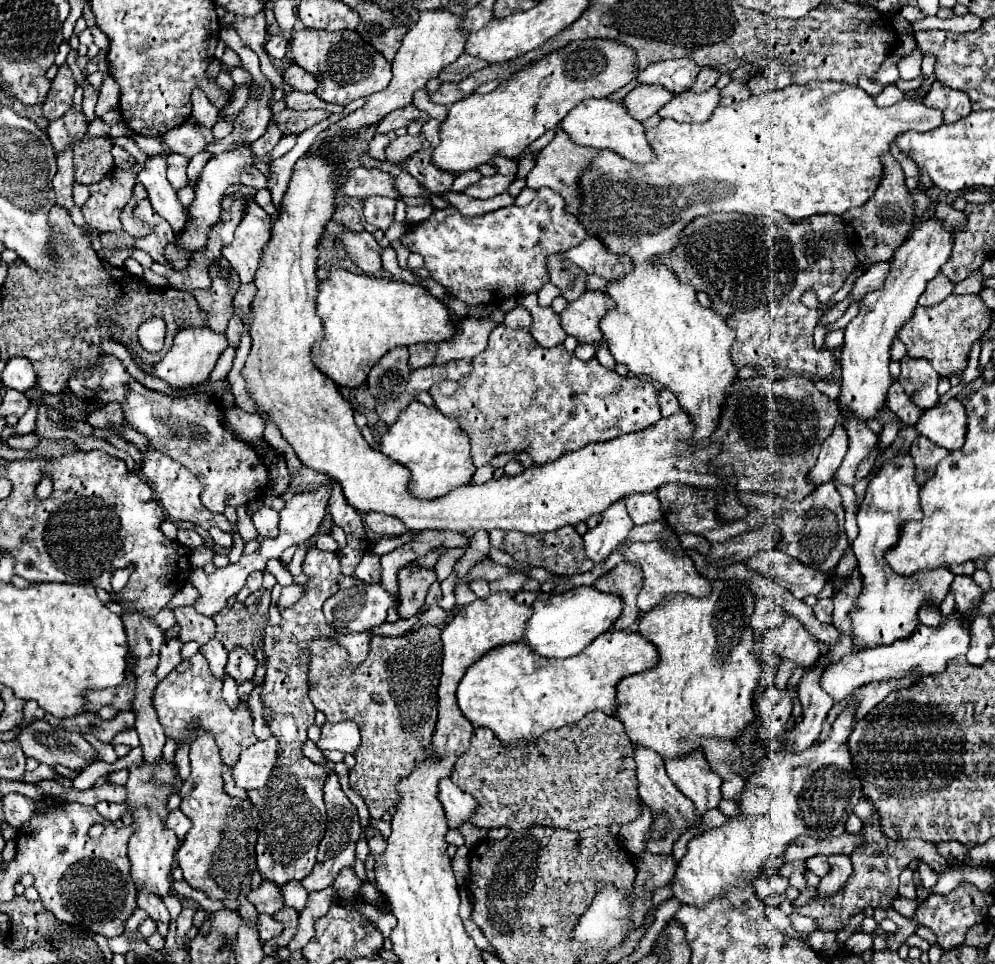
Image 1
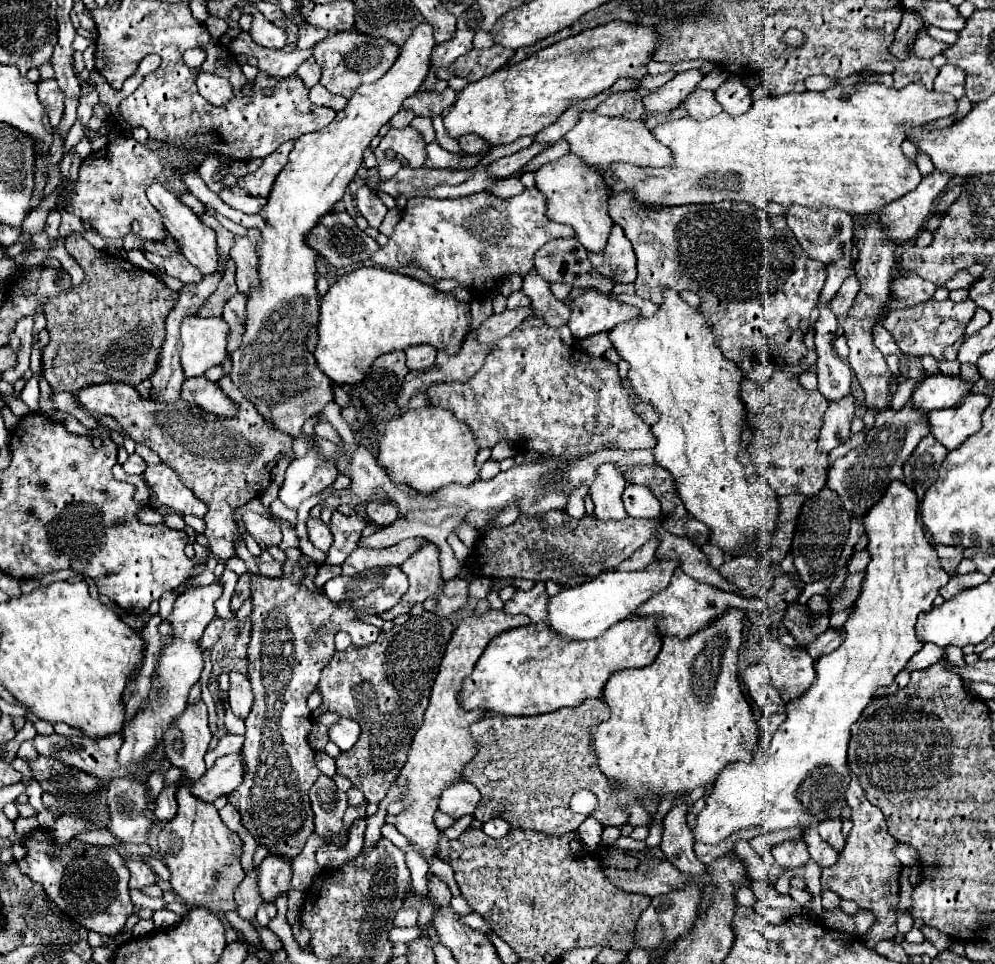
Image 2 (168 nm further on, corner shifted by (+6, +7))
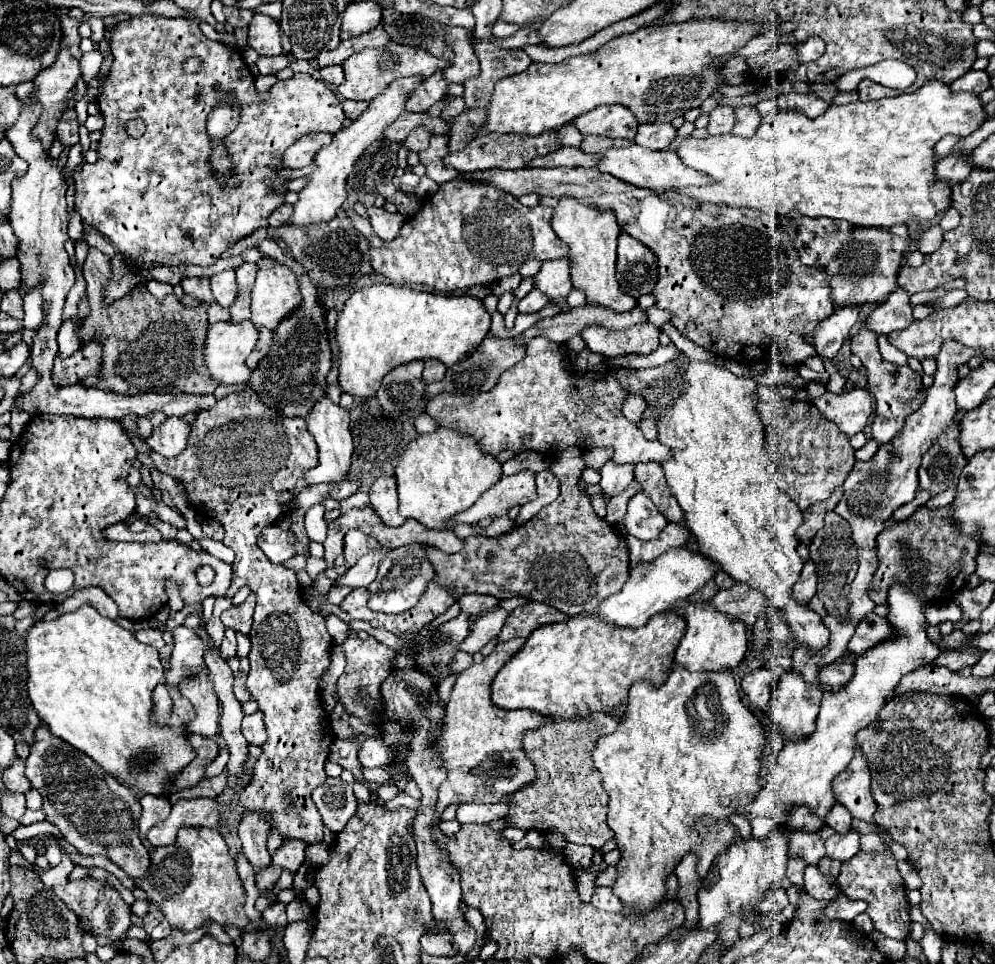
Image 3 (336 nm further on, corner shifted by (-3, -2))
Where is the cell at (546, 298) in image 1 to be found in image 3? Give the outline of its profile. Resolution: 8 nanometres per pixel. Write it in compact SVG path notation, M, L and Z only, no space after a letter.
M573 290L573 292L567 296L567 304L575 309L572 309L571 312L563 312L563 314L557 314L557 316L539 320L535 326L531 326L531 328L525 330L521 336L517 336L515 342L519 342L519 344L525 342L525 344L527 344L527 342L529 342L531 338L535 338L535 336L545 336L545 338L549 338L549 340L553 340L553 342L557 342L557 344L563 344L563 342L567 342L569 338L581 334L587 326L595 326L595 324L597 324L609 329L625 330L625 328L631 328L631 326L635 326L635 324L639 324L639 322L647 322L647 310L643 310L641 306L635 306L633 310L623 313L617 313L601 306L587 307L585 306L585 294L579 292L579 290Z

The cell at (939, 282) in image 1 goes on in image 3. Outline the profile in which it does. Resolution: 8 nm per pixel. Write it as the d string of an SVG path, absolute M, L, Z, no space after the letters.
M903 290L893 292L887 302L879 304L873 312L867 314L865 318L865 328L879 334L891 334L893 330L901 330L913 322L911 316L911 304L909 296L903 294Z

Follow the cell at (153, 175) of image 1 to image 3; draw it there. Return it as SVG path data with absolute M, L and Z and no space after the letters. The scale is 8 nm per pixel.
M227 270L227 272L221 272L219 276L213 276L211 278L211 290L213 290L217 304L223 306L223 308L229 308L237 300L235 272Z

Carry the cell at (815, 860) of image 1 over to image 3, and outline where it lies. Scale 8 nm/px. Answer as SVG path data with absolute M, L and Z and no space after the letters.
M849 830L847 834L833 834L829 840L825 840L827 846L827 856L833 860L849 860L859 852L859 838L855 830Z

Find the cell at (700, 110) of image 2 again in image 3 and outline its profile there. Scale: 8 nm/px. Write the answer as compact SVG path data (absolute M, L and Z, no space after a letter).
M719 104L711 114L709 114L709 134L729 134L731 128L735 124L735 108L731 106L725 106L725 104Z

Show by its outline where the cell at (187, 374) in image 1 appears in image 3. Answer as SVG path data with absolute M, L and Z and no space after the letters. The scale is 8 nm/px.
M251 320L245 322L217 322L209 326L207 332L207 342L205 342L205 366L209 368L209 374L219 382L219 384L237 384L237 382L247 382L251 370L247 368L245 360L247 356L255 350L255 344L259 340L259 330Z

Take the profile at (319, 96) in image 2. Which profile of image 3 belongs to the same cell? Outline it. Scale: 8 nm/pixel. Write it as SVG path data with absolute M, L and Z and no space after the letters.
M343 100L341 104L343 104L343 112L345 112L345 116L347 116L347 118L351 118L351 120L359 118L359 114L363 114L363 110L367 110L367 108L369 108L369 102L353 102L353 100Z

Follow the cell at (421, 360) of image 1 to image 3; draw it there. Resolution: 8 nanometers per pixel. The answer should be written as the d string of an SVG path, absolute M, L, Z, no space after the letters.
M425 360L425 370L423 370L423 378L427 384L431 382L437 382L437 380L443 380L447 368L439 362L439 360Z

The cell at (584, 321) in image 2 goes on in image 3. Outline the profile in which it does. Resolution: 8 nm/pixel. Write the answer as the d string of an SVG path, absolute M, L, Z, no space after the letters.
M645 322L643 326L631 326L631 330L603 330L603 326L589 326L589 330L583 330L583 340L587 348L603 358L617 358L617 356L629 356L629 354L651 354L659 346L659 330Z

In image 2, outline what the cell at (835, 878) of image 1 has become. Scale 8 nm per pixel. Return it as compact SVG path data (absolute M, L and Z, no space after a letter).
M840 819L822 821L822 825L818 825L818 833L820 833L820 837L822 837L828 845L832 845L838 853L842 853L844 835L842 835L842 821L840 821Z

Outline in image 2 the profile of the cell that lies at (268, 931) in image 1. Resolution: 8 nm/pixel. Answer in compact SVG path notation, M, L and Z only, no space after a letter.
M262 903L258 907L258 913L256 913L256 921L262 925L262 927L268 927L268 923L276 917L276 905L266 905Z

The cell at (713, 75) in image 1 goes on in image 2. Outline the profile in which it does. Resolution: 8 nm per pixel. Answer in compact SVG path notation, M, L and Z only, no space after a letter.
M692 69L692 71L676 75L674 79L670 79L666 85L658 87L656 91L650 91L644 97L646 113L644 113L642 121L646 121L656 111L666 113L666 111L672 111L672 109L680 107L680 103L698 87L698 83L702 81L702 77L704 75L698 69Z

